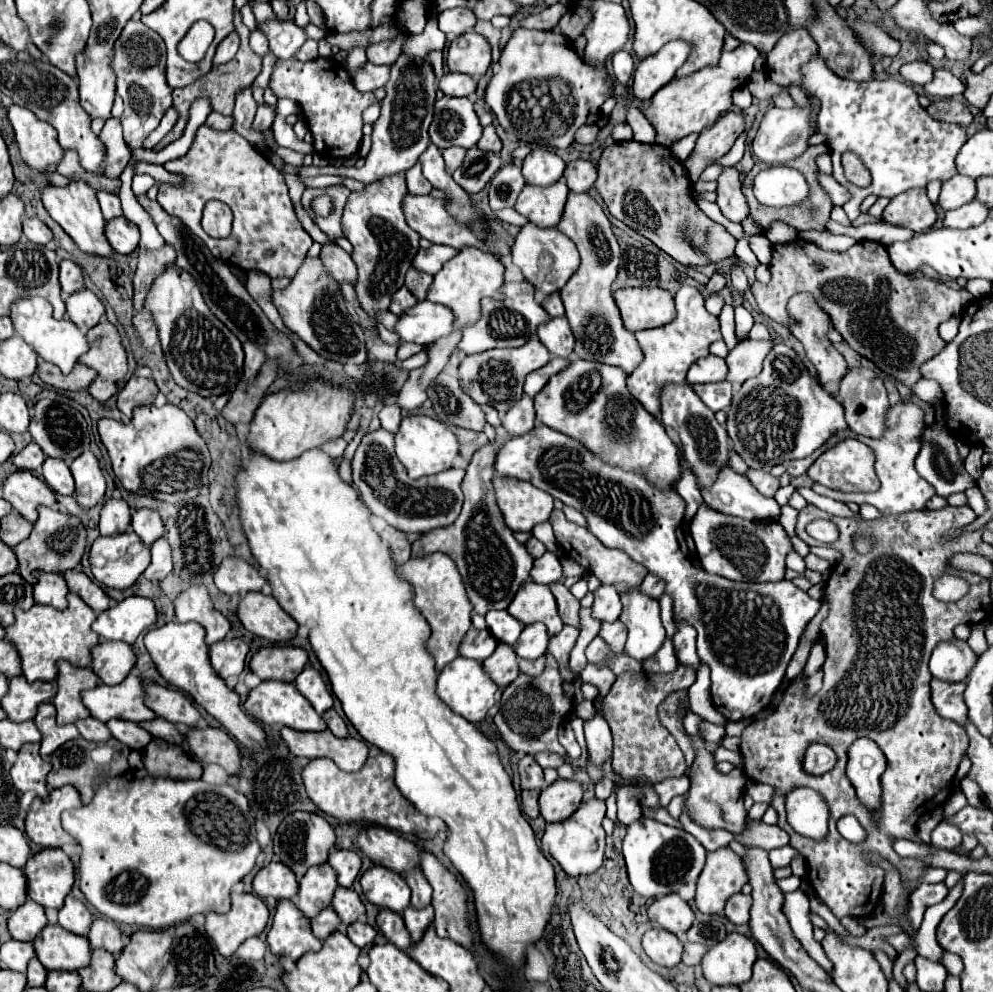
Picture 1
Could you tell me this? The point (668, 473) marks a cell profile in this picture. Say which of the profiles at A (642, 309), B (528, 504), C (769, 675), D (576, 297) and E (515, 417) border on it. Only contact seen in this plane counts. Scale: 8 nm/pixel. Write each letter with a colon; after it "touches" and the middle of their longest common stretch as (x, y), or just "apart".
A: apart
B: apart
C: touches (602, 459)
D: touches (601, 362)
E: touches (534, 410)

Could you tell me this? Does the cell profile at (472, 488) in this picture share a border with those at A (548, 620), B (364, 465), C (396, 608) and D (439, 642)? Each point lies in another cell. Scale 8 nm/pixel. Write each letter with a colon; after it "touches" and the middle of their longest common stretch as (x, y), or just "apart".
A: touches (516, 593)
B: touches (459, 512)
C: apart
D: touches (446, 554)

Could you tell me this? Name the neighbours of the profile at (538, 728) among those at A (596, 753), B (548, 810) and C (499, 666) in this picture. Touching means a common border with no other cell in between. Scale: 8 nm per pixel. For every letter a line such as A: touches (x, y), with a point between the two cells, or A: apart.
A: apart
B: apart
C: touches (510, 681)

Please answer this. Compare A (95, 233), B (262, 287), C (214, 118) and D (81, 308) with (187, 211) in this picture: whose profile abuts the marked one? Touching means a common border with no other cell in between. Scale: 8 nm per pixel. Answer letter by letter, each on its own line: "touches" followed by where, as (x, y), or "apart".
A: apart
B: touches (260, 271)
C: touches (216, 129)
D: apart

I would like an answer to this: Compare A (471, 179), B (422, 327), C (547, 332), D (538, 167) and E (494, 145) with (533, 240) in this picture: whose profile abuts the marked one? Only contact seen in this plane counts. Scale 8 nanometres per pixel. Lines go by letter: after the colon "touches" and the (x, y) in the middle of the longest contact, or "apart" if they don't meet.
A: apart
B: apart
C: apart
D: apart
E: apart

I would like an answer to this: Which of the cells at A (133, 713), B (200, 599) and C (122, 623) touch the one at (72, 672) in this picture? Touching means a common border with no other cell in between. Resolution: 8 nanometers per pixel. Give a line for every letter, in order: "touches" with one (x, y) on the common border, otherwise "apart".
A: touches (82, 699)
B: apart
C: apart

